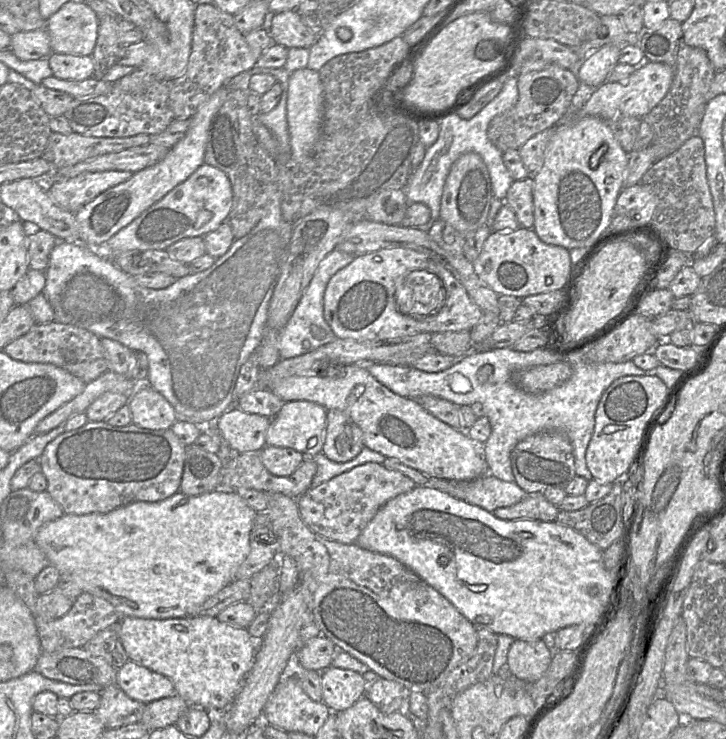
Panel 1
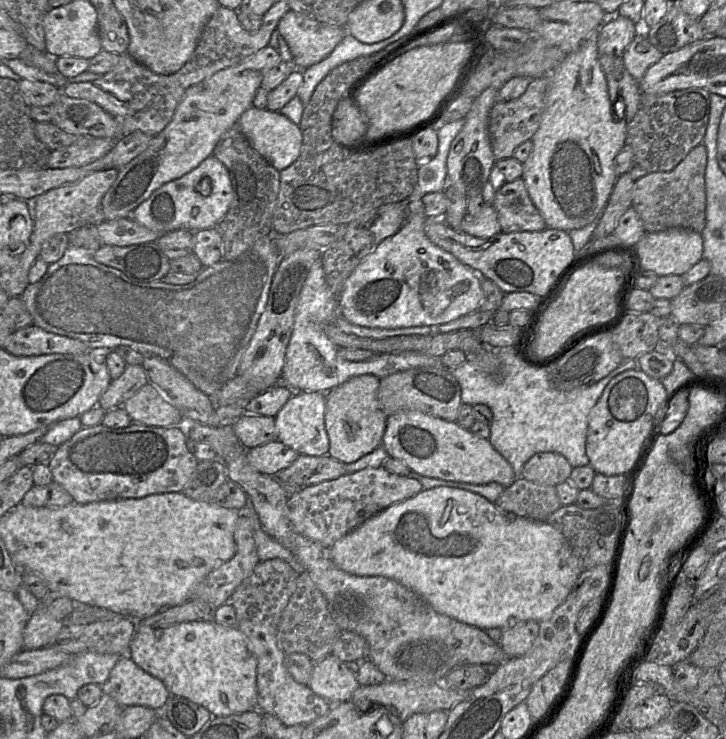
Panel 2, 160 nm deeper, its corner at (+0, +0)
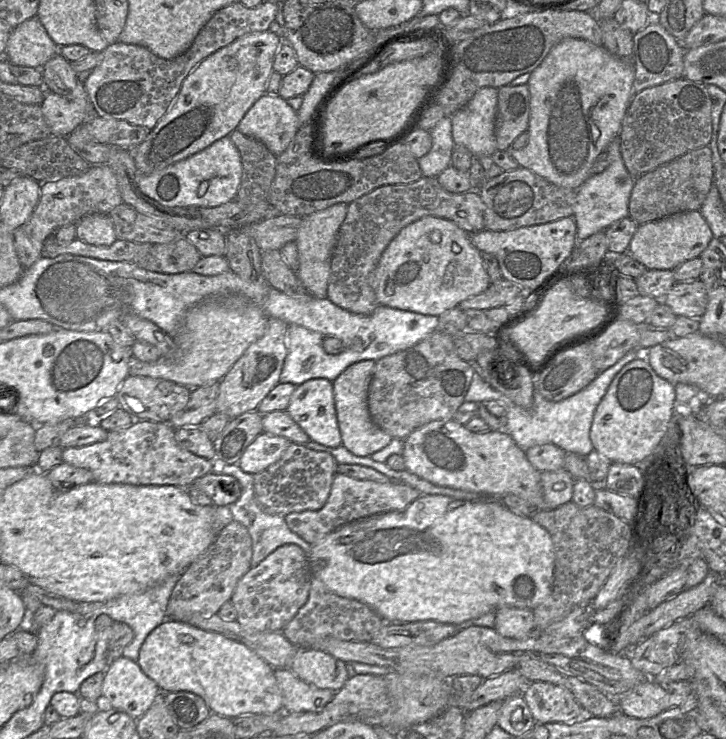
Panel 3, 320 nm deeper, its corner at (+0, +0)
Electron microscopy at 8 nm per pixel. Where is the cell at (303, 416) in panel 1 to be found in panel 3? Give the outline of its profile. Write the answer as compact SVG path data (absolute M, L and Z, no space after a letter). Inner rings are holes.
M313 378L295 386L285 411L308 435L310 441L331 448L341 446L342 439L337 421L333 382L325 378Z

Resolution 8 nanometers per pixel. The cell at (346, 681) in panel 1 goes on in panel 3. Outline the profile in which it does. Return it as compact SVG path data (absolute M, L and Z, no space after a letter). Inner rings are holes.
M298 649L288 669L315 688L335 692L349 679L345 662L316 649Z

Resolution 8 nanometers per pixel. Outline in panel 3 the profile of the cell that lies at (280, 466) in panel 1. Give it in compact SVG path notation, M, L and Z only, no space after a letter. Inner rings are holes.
M263 432L245 449L238 466L251 475L262 472L281 458L290 443L284 437Z

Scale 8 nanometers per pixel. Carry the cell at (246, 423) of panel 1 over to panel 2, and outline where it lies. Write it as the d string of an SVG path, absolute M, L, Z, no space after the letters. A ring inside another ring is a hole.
M245 413L232 426L247 450L277 440L275 418L272 416Z

